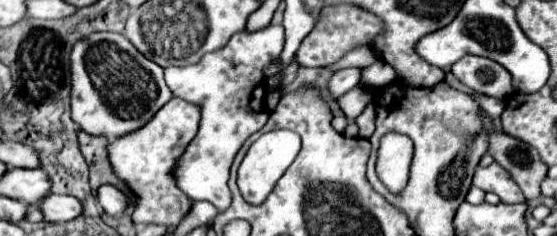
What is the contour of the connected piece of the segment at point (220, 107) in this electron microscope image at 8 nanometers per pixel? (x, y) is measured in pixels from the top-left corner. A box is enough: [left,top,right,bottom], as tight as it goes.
[165,26,283,212]

